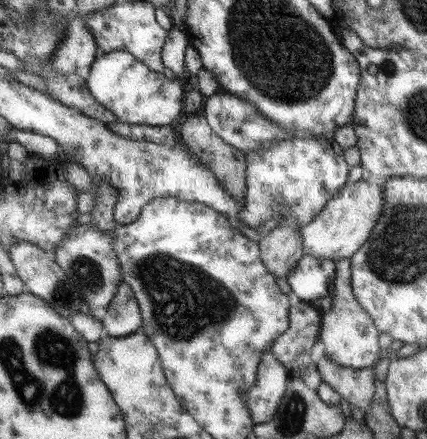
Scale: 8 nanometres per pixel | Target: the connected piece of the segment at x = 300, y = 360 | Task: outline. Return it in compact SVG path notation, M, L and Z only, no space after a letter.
M299 296L295 297L290 305L287 333L279 335L270 349L291 376L303 379L310 371L318 369L311 359L311 350L318 341L320 325L320 311Z

